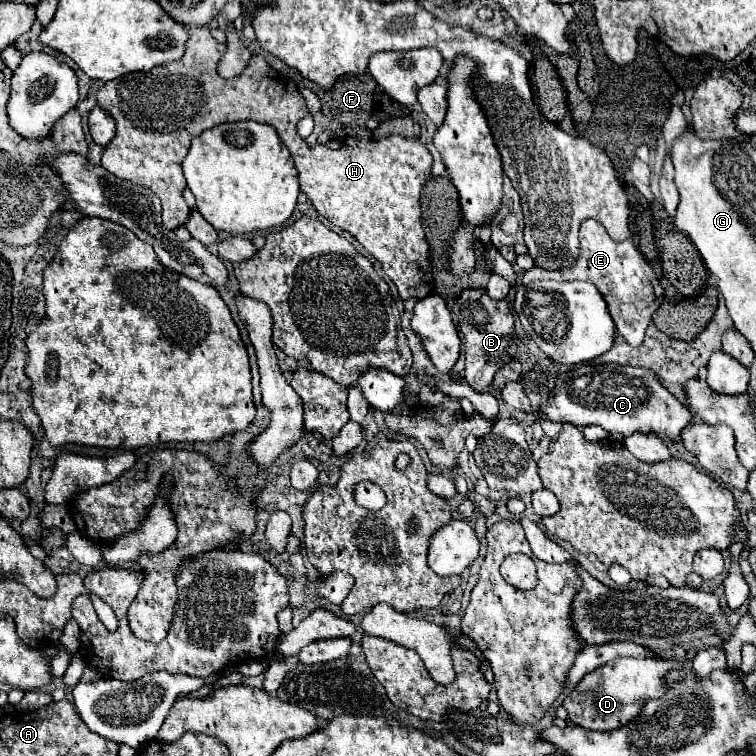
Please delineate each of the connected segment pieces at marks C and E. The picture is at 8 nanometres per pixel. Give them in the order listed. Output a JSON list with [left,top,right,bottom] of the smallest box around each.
[[542,364,692,442],[522,220,660,346]]

